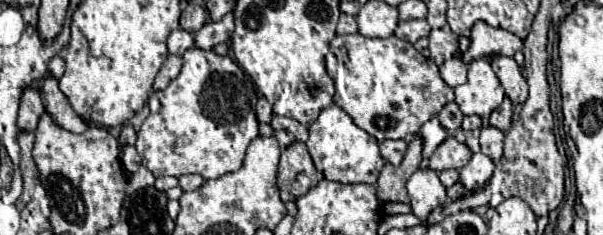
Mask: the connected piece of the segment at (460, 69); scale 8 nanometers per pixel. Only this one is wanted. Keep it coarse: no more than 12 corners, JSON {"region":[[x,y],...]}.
{"region":[[460,57],[440,65],[444,83],[452,89],[466,81],[468,67]]}

